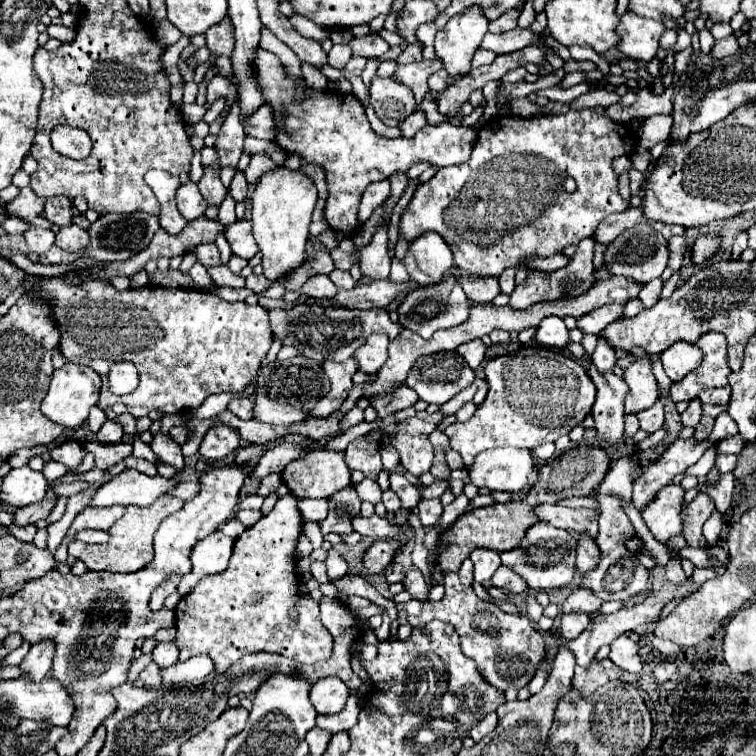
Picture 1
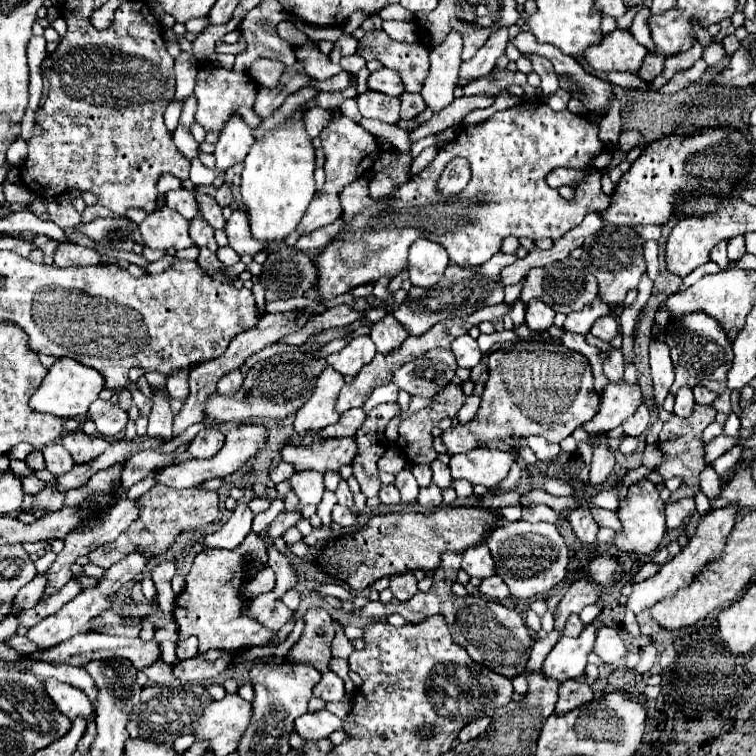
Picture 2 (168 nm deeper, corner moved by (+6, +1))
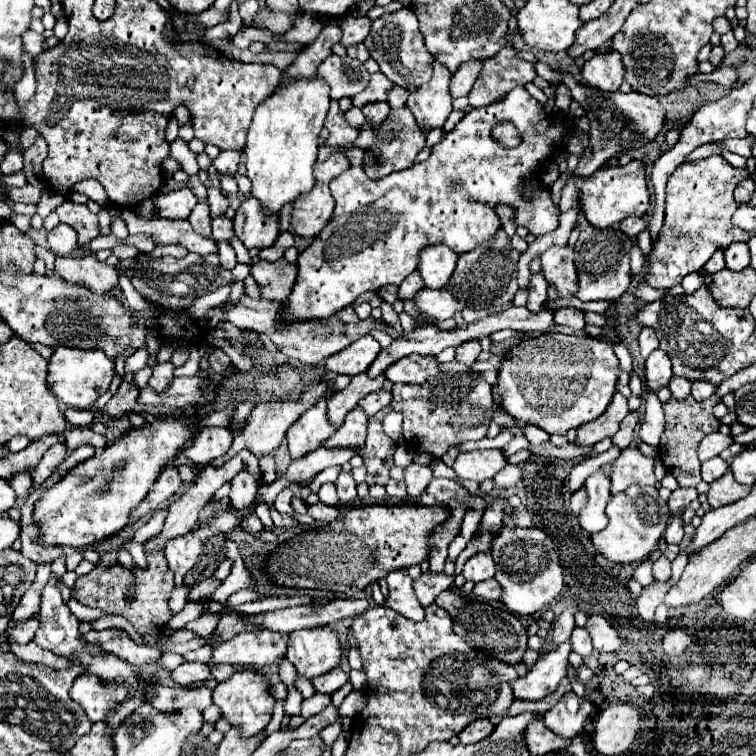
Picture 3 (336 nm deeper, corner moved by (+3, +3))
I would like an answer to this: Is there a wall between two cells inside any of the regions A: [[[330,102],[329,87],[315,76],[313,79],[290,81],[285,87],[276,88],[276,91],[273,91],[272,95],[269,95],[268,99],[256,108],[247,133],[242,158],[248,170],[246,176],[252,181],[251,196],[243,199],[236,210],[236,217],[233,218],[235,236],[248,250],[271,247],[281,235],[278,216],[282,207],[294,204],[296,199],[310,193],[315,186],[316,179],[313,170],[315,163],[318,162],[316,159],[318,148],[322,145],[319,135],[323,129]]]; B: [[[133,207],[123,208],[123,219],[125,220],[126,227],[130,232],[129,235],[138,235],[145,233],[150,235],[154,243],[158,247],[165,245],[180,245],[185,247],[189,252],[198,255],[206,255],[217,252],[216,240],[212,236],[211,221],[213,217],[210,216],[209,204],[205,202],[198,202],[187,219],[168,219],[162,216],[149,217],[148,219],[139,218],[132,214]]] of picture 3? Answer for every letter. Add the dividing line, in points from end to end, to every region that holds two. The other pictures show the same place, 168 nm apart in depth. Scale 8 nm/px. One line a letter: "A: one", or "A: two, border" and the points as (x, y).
A: two, border (250, 196), (259, 203), (260, 209), (267, 216), (277, 217)
B: two, border (186, 220), (197, 234), (212, 238)

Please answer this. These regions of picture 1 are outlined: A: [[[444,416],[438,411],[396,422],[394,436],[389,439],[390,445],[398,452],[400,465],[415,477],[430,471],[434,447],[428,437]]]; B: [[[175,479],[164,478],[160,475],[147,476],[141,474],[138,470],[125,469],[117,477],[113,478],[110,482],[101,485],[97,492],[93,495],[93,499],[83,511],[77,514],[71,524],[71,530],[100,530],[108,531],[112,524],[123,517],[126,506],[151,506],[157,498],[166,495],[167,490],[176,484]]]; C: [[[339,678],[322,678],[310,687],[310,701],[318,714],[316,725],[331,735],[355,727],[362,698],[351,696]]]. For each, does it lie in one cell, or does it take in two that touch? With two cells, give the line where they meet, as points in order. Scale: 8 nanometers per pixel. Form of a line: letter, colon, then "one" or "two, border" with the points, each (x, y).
A: one
B: two, border (125, 506), (115, 504), (106, 507), (88, 507)
C: two, border (349, 695), (338, 713), (318, 715)

